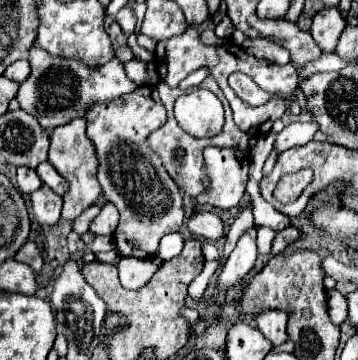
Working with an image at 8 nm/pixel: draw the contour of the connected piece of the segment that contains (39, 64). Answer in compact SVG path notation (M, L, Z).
M33 45L29 53L29 63L31 63L31 75L27 81L21 83L17 91L17 101L23 111L39 119L45 131L53 131L55 127L65 125L75 117L83 117L89 103L111 101L119 95L133 93L137 89L137 83L133 83L125 75L125 69L117 57L113 57L107 65L89 71L79 61L67 61L65 57L51 57L49 53Z

